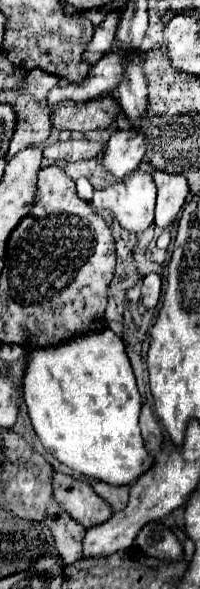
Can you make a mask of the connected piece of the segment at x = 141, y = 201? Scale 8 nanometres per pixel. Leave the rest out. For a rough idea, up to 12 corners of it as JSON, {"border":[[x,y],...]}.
{"border":[[134,172],[100,190],[98,204],[124,230],[154,224],[156,188]]}

